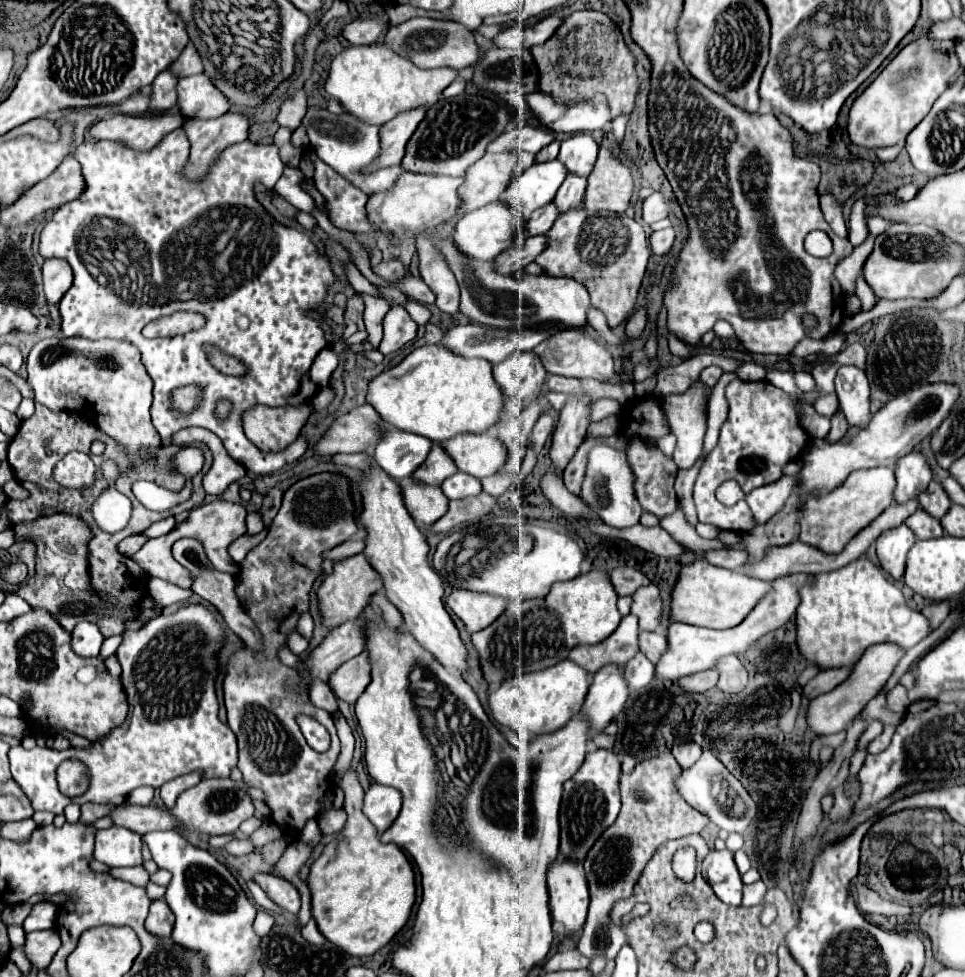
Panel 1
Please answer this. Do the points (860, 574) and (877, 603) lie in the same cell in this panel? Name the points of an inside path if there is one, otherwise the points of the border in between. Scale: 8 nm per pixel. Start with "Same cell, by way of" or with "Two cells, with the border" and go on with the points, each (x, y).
Same cell, by way of (869, 588)

